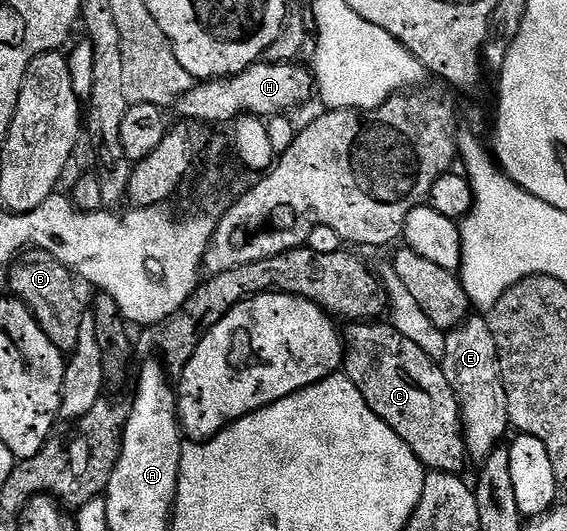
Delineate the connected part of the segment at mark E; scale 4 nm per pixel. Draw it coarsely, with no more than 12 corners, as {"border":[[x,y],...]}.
{"border":[[470,316],[439,359],[480,464],[510,433],[495,336]]}

